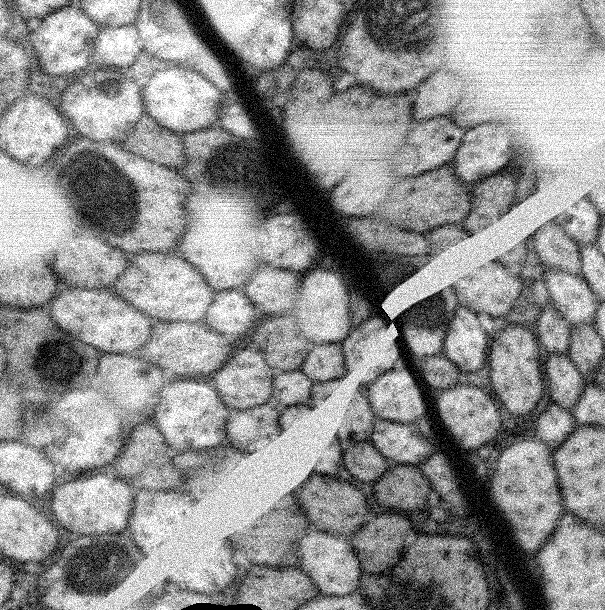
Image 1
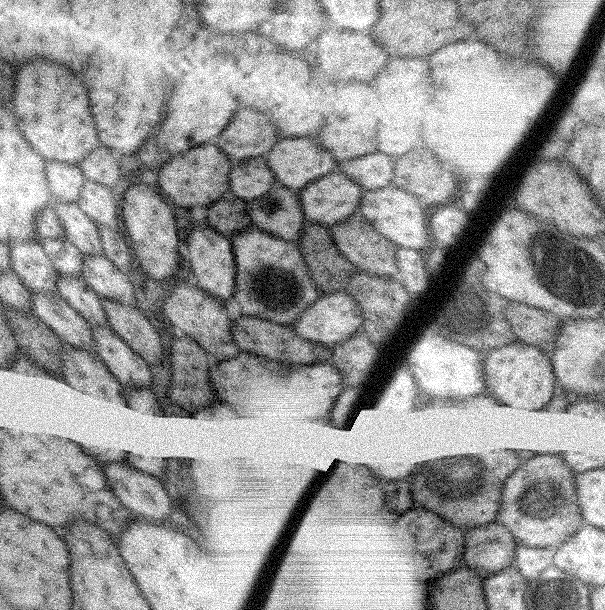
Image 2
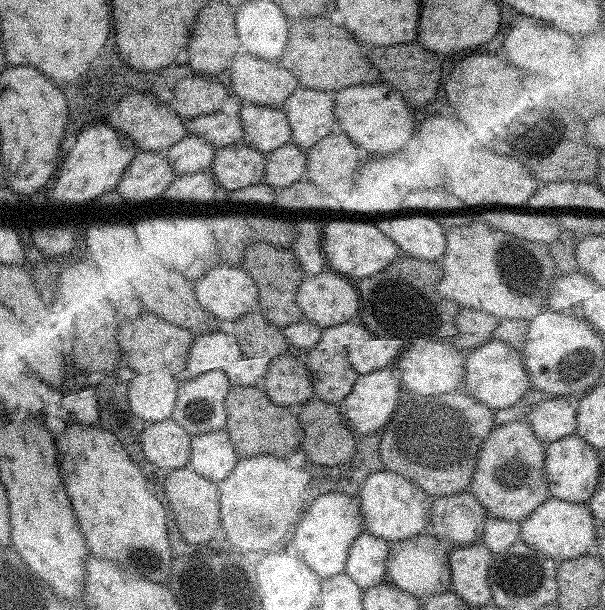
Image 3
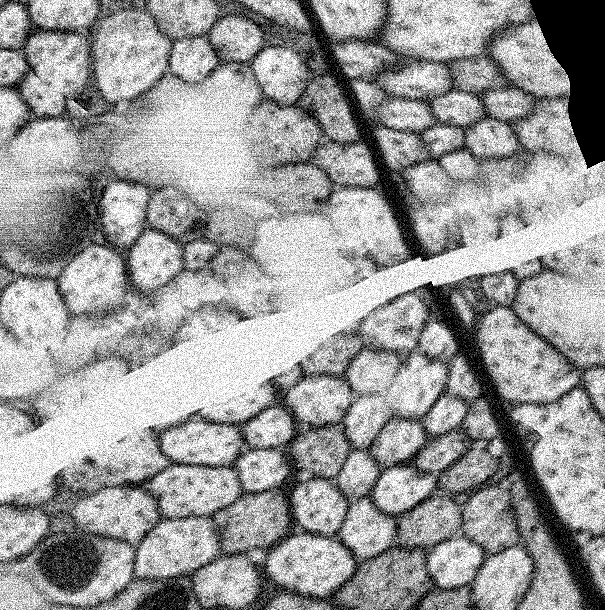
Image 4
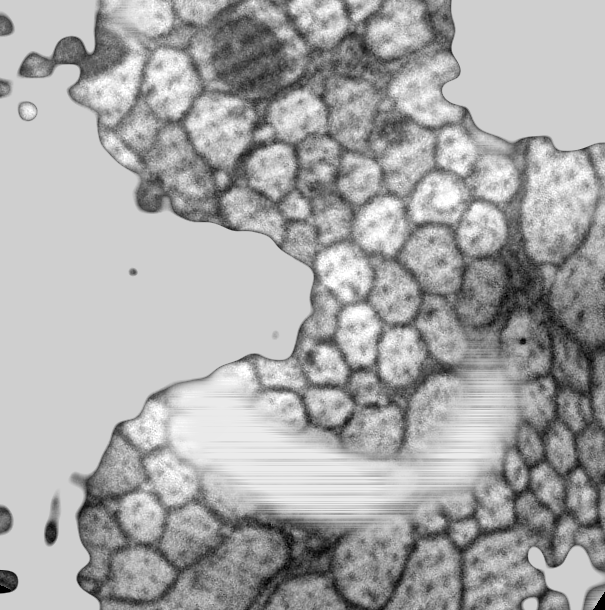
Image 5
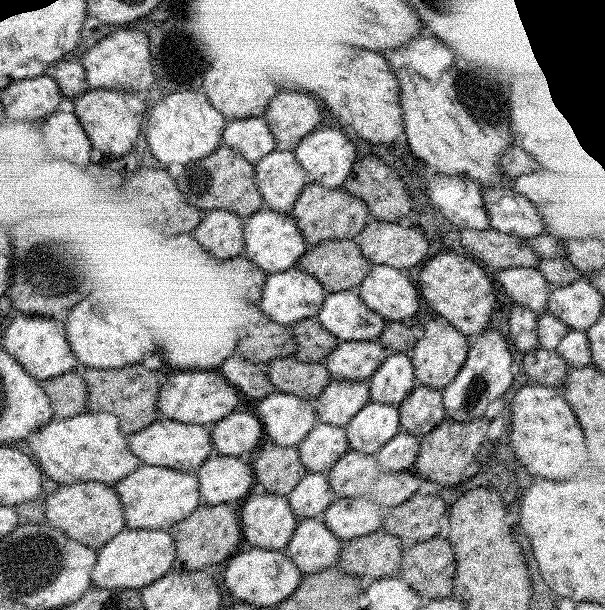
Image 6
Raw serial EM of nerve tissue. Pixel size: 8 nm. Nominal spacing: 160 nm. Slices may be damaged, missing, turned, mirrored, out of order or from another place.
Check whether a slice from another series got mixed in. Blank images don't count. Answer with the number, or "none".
none

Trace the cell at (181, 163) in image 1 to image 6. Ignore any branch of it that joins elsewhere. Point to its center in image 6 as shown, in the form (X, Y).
(67, 393)

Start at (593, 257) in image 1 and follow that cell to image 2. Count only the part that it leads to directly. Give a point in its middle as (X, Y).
(77, 294)

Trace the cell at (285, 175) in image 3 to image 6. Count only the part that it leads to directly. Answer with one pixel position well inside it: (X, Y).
(312, 495)

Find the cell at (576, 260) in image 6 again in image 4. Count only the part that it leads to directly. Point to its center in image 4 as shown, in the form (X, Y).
(487, 137)

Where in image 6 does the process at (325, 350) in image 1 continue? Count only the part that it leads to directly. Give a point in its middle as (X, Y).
(322, 447)

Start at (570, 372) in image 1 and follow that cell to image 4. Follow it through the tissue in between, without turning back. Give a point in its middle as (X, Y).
(481, 229)

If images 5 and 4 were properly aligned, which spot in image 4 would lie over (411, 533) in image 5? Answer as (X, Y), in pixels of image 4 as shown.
(519, 316)

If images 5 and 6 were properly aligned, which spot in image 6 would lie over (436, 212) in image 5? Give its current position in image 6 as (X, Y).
(280, 193)

